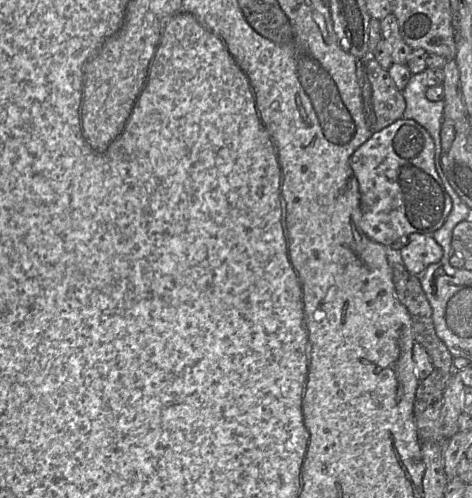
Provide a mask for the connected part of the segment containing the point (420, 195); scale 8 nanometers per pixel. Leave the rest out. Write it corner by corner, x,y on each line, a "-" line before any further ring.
400,118
374,132
349,159
360,193
360,228
375,242
398,253
411,233
432,234
446,221
452,200
436,171
435,144
413,119

